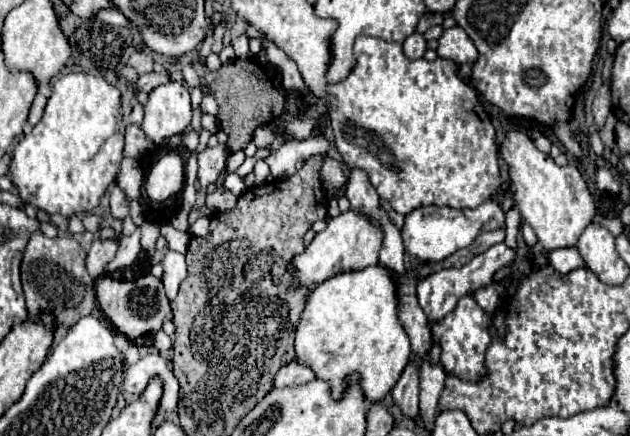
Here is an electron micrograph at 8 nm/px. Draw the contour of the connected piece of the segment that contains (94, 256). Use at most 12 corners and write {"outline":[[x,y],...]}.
{"outline":[[118,238],[94,240],[86,268],[96,280],[114,258]]}

